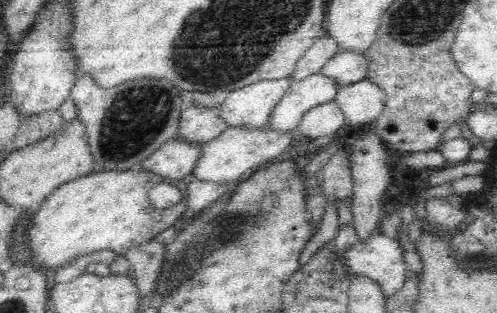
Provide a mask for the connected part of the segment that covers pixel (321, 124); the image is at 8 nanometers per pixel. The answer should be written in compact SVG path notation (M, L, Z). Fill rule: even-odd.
M334 99L312 107L305 112L298 123L301 134L309 140L336 135L345 127L345 114Z

